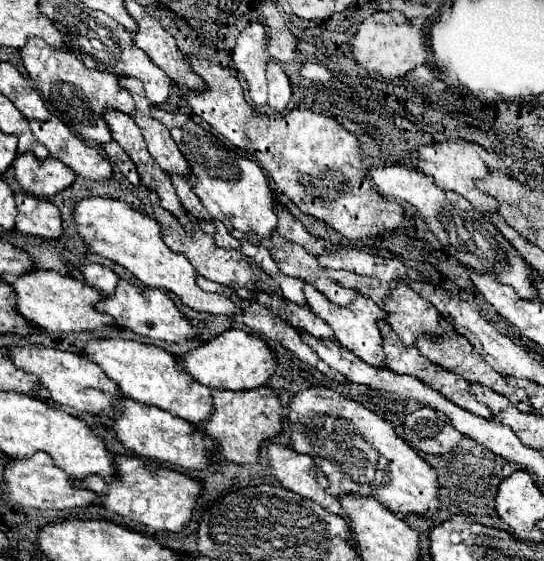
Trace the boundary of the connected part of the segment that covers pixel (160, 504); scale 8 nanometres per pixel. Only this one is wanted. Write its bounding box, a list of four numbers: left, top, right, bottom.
[80,457,202,533]

